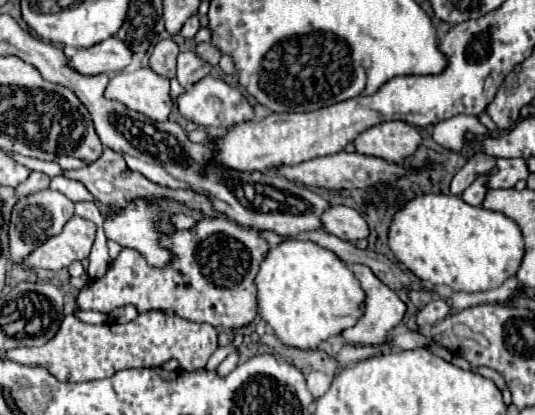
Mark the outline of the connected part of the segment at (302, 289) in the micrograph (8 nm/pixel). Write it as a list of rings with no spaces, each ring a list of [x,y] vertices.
[[[283,241],[269,251],[257,273],[259,315],[287,347],[317,349],[327,337],[341,335],[363,315],[365,293],[351,269],[331,251],[311,241]]]

